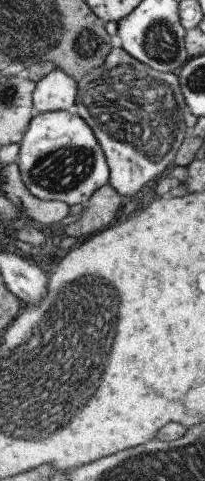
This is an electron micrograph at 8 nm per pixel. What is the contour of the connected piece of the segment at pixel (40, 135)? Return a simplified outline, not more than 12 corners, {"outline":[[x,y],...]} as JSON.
{"outline":[[73,110],[36,113],[16,164],[27,193],[86,205],[109,169]]}

